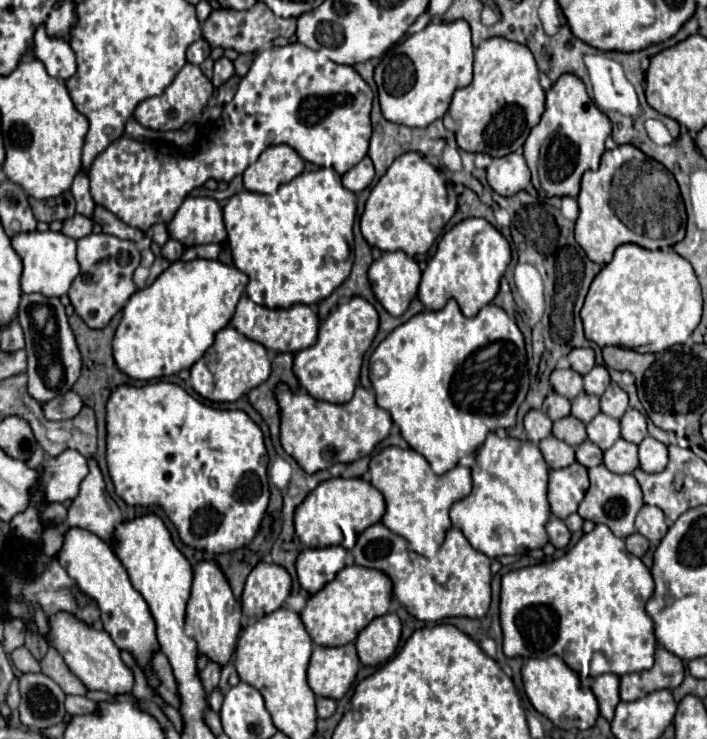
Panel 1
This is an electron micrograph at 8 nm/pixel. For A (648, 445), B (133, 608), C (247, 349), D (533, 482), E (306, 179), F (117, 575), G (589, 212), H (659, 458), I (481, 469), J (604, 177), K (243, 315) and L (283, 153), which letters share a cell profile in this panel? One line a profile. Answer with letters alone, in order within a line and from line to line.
A H
B F
C
D I
E
G J
K
L

